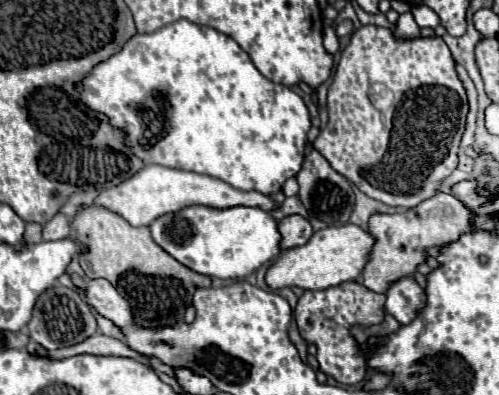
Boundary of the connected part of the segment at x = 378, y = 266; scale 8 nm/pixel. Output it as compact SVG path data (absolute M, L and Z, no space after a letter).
M436 193L406 213L374 213L368 221L368 233L374 237L374 247L362 269L362 285L374 293L386 293L388 285L398 281L398 277L412 277L418 263L424 261L424 251L446 241L456 241L466 233L468 219L468 209L460 201L454 201L450 193Z

